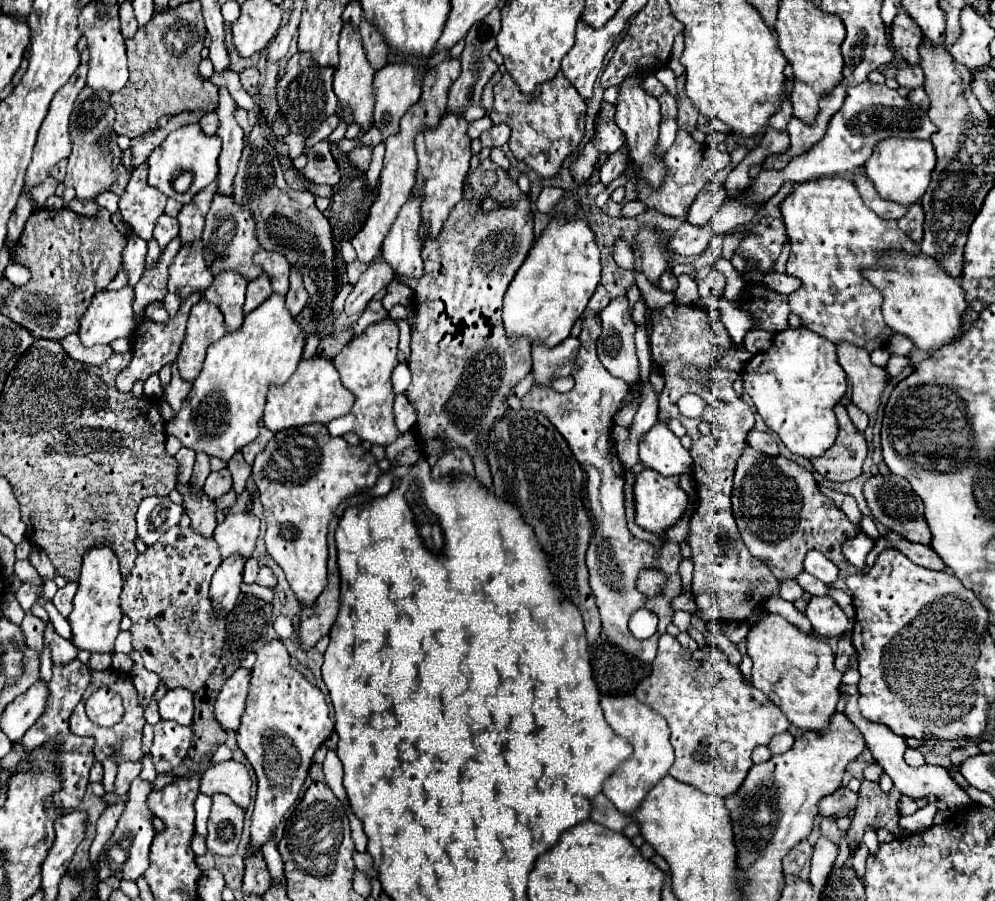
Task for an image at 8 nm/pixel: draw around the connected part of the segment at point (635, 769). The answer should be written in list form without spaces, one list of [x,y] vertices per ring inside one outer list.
[[[628,694],[628,696],[602,696],[600,704],[604,710],[604,718],[612,726],[612,730],[616,734],[624,736],[634,748],[632,756],[622,766],[618,766],[616,774],[612,774],[606,780],[606,786],[602,788],[602,792],[614,802],[614,806],[620,812],[630,814],[642,804],[648,790],[660,778],[664,778],[668,774],[668,770],[674,762],[674,750],[668,740],[670,730],[668,730],[666,720],[660,714],[650,710],[650,706],[646,706],[644,702],[638,702],[632,694]]]

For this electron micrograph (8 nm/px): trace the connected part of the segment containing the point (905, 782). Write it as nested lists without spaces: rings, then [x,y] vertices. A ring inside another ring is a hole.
[[[840,684],[840,694],[844,696],[846,700],[846,708],[844,708],[844,714],[854,720],[854,726],[858,726],[858,730],[862,732],[864,736],[864,742],[866,742],[866,748],[872,752],[874,760],[882,766],[882,770],[892,778],[894,786],[910,796],[910,798],[926,798],[926,796],[936,796],[940,800],[944,800],[948,804],[948,808],[954,812],[954,810],[962,810],[966,806],[972,804],[970,796],[966,792],[962,792],[962,788],[950,778],[948,770],[946,768],[940,768],[940,766],[920,766],[920,768],[912,768],[904,762],[904,750],[906,750],[906,742],[902,736],[894,734],[888,726],[882,726],[878,722],[870,722],[866,720],[860,710],[858,710],[858,688],[856,686],[846,686],[846,684]]]

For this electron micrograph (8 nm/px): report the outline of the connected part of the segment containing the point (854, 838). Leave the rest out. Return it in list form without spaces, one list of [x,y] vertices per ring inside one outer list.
[[[864,780],[860,794],[858,794],[858,806],[856,814],[852,816],[852,824],[848,828],[848,844],[850,848],[856,848],[856,844],[864,836],[864,828],[886,828],[896,830],[898,828],[898,800],[900,792],[892,788],[890,792],[882,792],[878,782]]]

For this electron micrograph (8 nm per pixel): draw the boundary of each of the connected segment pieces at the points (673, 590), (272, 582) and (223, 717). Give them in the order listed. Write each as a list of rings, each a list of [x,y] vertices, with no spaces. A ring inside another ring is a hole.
[[[598,286],[582,314],[582,332],[578,336],[580,350],[578,350],[578,358],[574,362],[574,374],[572,374],[572,378],[576,380],[574,388],[566,394],[560,394],[548,386],[534,384],[530,392],[522,398],[522,406],[542,412],[556,426],[556,430],[568,442],[574,458],[578,460],[578,464],[582,464],[582,470],[586,472],[588,492],[598,492],[600,512],[594,514],[594,534],[590,538],[586,566],[590,572],[590,586],[596,596],[596,604],[600,610],[600,618],[602,618],[602,626],[608,642],[620,646],[624,652],[638,656],[642,662],[652,662],[658,654],[658,638],[660,634],[666,632],[666,626],[672,622],[672,616],[674,616],[672,600],[682,592],[682,582],[678,574],[678,564],[682,558],[680,558],[678,544],[662,544],[658,554],[654,544],[634,538],[626,528],[624,492],[622,492],[624,466],[620,464],[616,456],[616,448],[610,440],[610,428],[614,424],[614,414],[630,394],[630,386],[620,378],[610,376],[596,356],[596,340],[600,332],[600,310],[604,310],[608,302],[610,302],[610,296],[606,294],[606,288]],[[650,566],[656,566],[662,572],[666,572],[668,584],[660,596],[642,598],[642,594],[638,594],[636,590],[636,578],[642,568],[650,568]],[[640,608],[648,608],[658,616],[660,620],[658,632],[644,642],[628,642],[628,618]]]
[[[262,566],[260,572],[258,572],[258,578],[256,578],[256,584],[266,586],[266,588],[274,588],[274,586],[276,586],[276,576],[274,576],[274,572],[272,572],[268,566]]]
[[[238,668],[222,686],[222,692],[216,698],[214,704],[214,718],[218,718],[218,724],[230,732],[238,730],[240,718],[246,706],[246,696],[248,696],[248,686],[250,686],[250,670]]]

